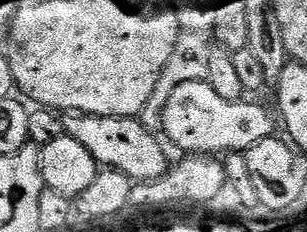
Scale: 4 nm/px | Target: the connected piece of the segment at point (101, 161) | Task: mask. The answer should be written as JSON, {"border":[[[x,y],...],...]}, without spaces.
{"border":[[[72,115],[64,121],[64,131],[67,136],[78,139],[78,143],[86,147],[86,151],[90,151],[97,166],[105,170],[116,170],[133,183],[156,181],[170,170],[170,162],[168,163],[168,157],[164,154],[165,146],[161,138],[144,126],[143,120],[136,117]]]}

